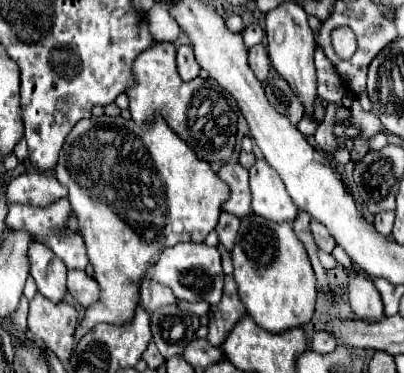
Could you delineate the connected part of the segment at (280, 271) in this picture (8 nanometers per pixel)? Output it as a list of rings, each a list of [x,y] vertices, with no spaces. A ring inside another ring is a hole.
[[[247,216],[231,250],[239,298],[249,316],[269,332],[283,332],[311,322],[317,300],[317,284],[311,262],[293,234],[291,224],[275,224],[259,216]]]

